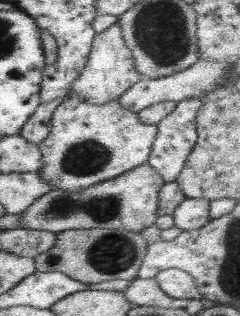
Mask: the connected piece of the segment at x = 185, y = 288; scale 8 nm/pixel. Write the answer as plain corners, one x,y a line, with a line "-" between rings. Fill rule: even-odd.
168,269
157,273
154,278
160,289
171,298
202,299
195,279
179,269

